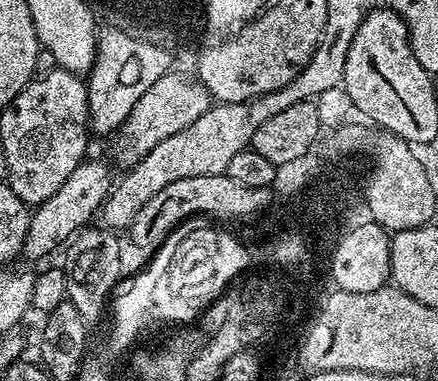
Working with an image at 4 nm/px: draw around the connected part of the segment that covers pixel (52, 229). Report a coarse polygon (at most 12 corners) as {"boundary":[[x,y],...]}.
{"boundary":[[84,161],[30,212],[22,254],[43,259],[79,234],[113,190]]}

